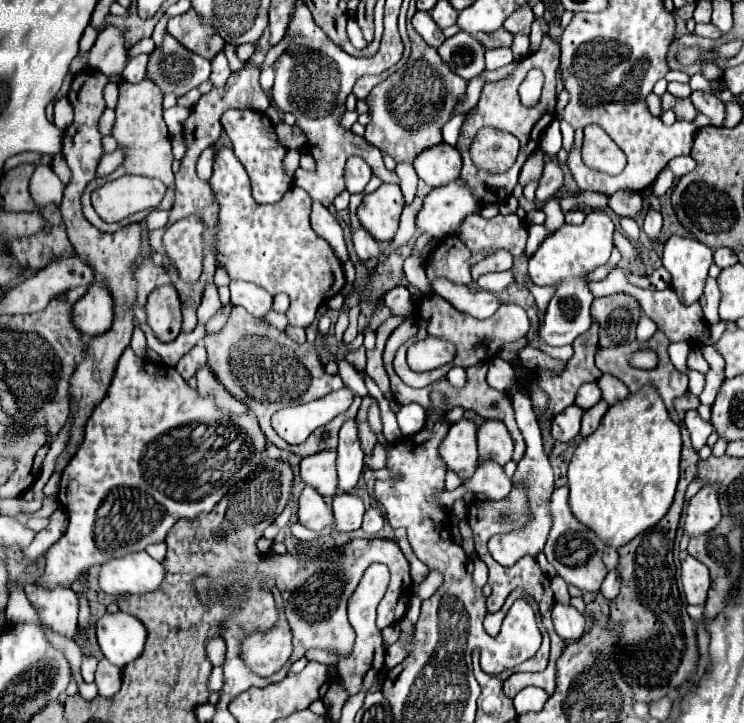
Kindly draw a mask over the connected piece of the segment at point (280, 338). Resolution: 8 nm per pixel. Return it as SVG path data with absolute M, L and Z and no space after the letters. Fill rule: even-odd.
M257 320L249 322L249 324L251 324L251 332L249 330L221 330L219 334L205 336L205 348L209 354L211 370L219 376L219 380L229 388L229 392L233 396L243 400L255 412L255 416L259 418L261 430L265 432L267 440L273 442L275 446L279 446L291 454L297 454L299 458L317 454L321 450L337 448L337 432L345 420L355 418L361 398L355 398L353 406L345 412L343 418L337 418L337 420L333 420L333 424L327 424L327 428L313 432L313 436L309 436L309 440L305 440L303 444L299 444L299 446L285 444L271 428L273 412L279 408L285 408L289 404L303 404L309 400L323 398L331 390L341 388L341 378L325 374L321 356L319 356L321 348L317 348L315 344L305 342L299 346L283 330L261 324Z

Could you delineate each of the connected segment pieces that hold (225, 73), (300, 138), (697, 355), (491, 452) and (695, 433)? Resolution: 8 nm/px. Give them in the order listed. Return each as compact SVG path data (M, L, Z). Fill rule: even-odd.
M219 52L219 54L211 60L211 64L213 64L213 72L211 72L209 80L211 80L213 88L223 88L223 86L225 86L225 82L227 82L227 78L231 76L229 62L227 62L225 52Z
M275 124L279 142L287 148L287 150L301 150L307 144L305 134L297 128L297 126L287 126L287 124Z
M693 348L693 350L691 350L691 354L689 354L689 358L687 358L687 366L689 366L691 370L701 372L701 374L705 374L705 372L709 370L709 364L707 364L707 360L703 358L703 354L701 354L699 348Z
M485 420L477 428L477 446L479 446L479 460L477 466L485 460L493 460L497 464L507 464L513 456L513 440L499 420Z
M687 410L683 422L685 422L685 426L687 426L689 434L691 434L691 444L693 444L693 448L695 448L695 450L703 448L705 442L707 442L707 438L709 438L709 434L713 432L713 426L711 426L707 420L703 420L697 410Z

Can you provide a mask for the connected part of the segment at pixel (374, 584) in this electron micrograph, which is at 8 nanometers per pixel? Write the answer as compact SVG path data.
M371 564L365 572L365 576L361 578L355 594L349 600L349 612L351 612L351 626L357 632L357 642L355 648L349 656L337 656L332 652L325 652L325 650L309 650L305 654L307 660L317 660L321 664L331 664L335 662L337 670L339 670L339 678L343 688L351 694L359 694L359 692L367 692L373 686L375 676L379 674L379 670L383 668L383 660L385 660L385 648L383 648L383 640L381 640L381 630L375 626L375 610L379 600L385 596L389 584L389 570L383 564Z

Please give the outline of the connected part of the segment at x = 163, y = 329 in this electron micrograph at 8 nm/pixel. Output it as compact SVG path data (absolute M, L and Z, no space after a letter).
M171 284L155 288L147 298L147 324L159 342L173 342L181 332L181 302Z

